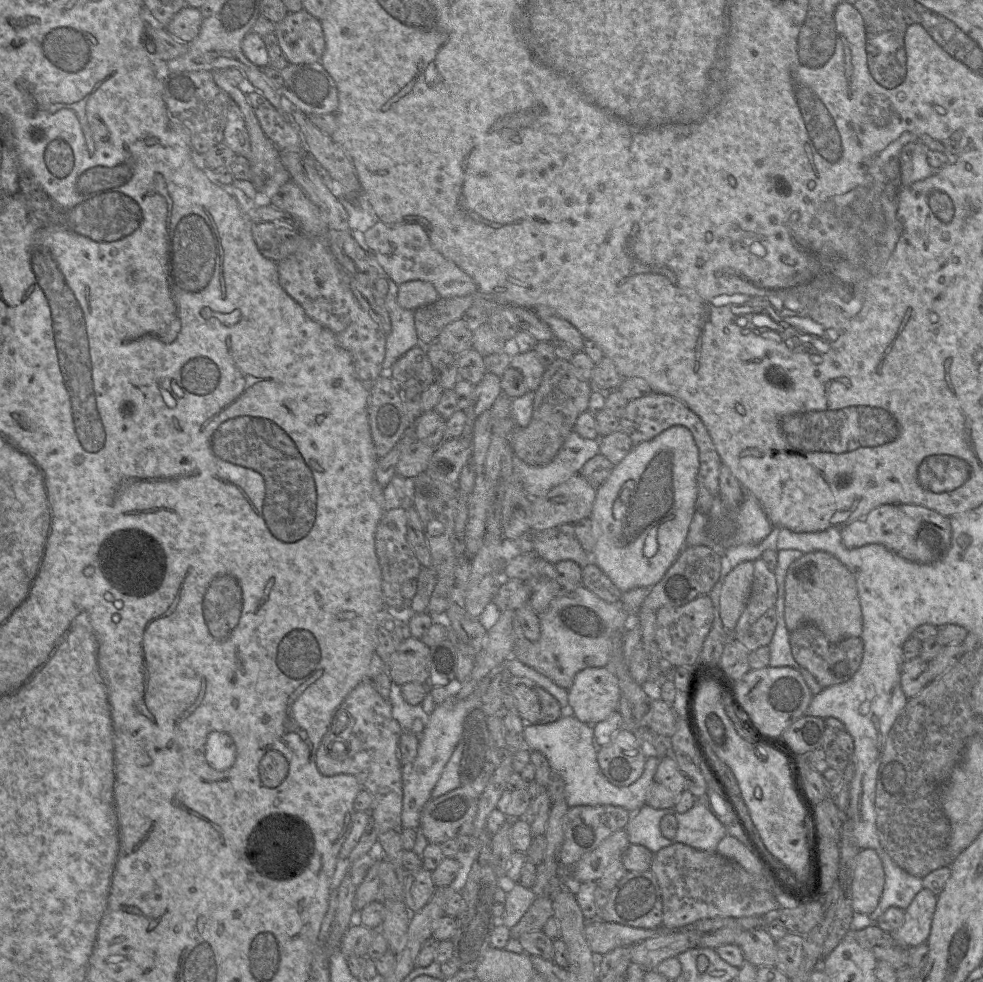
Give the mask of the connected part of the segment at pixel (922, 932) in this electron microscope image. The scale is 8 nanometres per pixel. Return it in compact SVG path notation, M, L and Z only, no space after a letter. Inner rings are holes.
M922 888L904 911L903 924L895 932L889 933L909 947L927 942L936 905L937 896Z

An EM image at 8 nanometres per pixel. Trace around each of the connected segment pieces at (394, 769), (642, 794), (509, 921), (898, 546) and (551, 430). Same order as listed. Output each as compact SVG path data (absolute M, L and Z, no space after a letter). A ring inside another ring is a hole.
M370 679L362 680L345 697L342 704L335 710L330 729L323 738L322 747L316 752L315 764L318 771L324 776L349 774L354 776L363 790L372 797L369 811L377 833L377 848L383 858L394 865L402 866L401 842L402 824L402 763L399 759L399 739L403 729L391 714L391 703L380 696Z
M562 715L558 720L546 724L526 724L523 735L529 750L541 752L548 760L551 770L563 779L565 801L569 808L581 805L613 805L636 812L646 805L646 796L661 758L648 757L638 780L628 786L615 786L607 780L599 767L599 747L594 741L592 726L579 721L573 715Z
M505 876L498 878L498 887L506 891L505 909L498 923L512 928L527 912L536 895L519 882L505 883Z
M884 504L871 510L865 517L841 527L842 543L848 549L881 544L902 558L921 564L941 560L950 547L951 537L949 517L914 504Z
M556 358L545 369L541 383L534 391L531 422L526 427L516 426L511 434L514 455L532 466L550 463L573 431L579 415L588 410L591 392L589 380L579 377L570 361Z

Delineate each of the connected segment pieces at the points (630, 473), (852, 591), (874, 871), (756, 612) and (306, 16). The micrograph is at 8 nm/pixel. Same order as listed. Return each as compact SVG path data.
M675 425L650 441L634 446L614 466L610 476L597 487L591 519L596 545L590 554L593 561L622 592L638 587L651 588L658 583L686 546L686 537L696 512L699 450L685 426Z
M813 551L796 559L785 577L784 619L789 632L805 623L819 628L831 642L862 634L862 611L856 580L852 572L835 556Z
M873 849L859 850L853 862L851 881L852 909L856 914L872 913L885 883L882 861Z
M760 558L753 561L753 566L754 572L751 592L735 629L730 633L731 638L744 633L768 609L775 606L777 584L774 571L770 571Z
M305 9L289 12L275 25L278 44L291 64L320 62L325 38L319 19Z

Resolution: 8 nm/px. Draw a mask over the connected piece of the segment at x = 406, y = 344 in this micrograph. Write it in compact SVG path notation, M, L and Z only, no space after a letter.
M384 272L388 282L385 304L391 321L391 331L386 335L385 357L382 366L390 368L408 350L420 344L414 323L414 311L401 307L397 302L399 285Z

